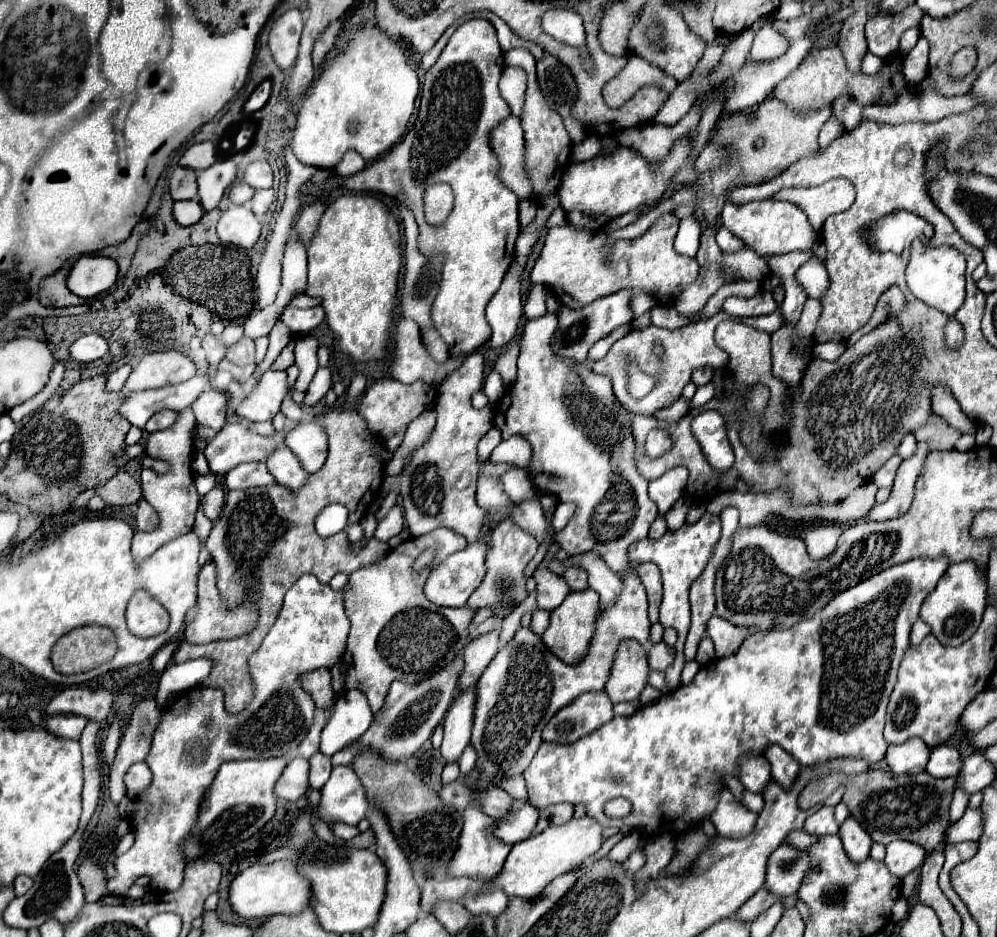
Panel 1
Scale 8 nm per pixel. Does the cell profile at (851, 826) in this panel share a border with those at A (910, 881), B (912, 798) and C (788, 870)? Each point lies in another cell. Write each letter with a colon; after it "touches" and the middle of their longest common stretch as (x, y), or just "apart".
A: apart
B: touches (862, 827)
C: apart

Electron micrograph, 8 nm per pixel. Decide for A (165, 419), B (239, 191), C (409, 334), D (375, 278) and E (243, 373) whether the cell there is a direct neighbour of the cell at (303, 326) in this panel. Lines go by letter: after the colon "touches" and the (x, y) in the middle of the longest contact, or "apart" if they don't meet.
A: apart
B: apart
C: apart
D: touches (324, 312)
E: apart

